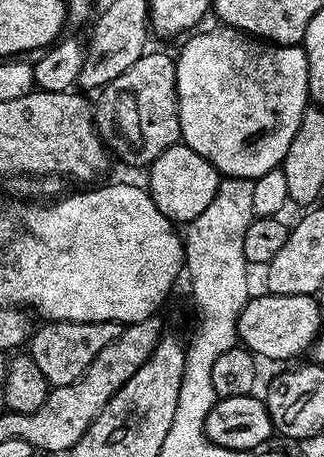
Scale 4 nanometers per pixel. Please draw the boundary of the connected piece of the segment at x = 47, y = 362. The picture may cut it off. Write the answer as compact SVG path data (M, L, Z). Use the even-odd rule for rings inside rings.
M50 322L38 325L34 329L28 343L27 353L35 360L35 365L47 376L50 387L71 384L83 376L83 372L115 340L121 335L123 326L119 322Z

